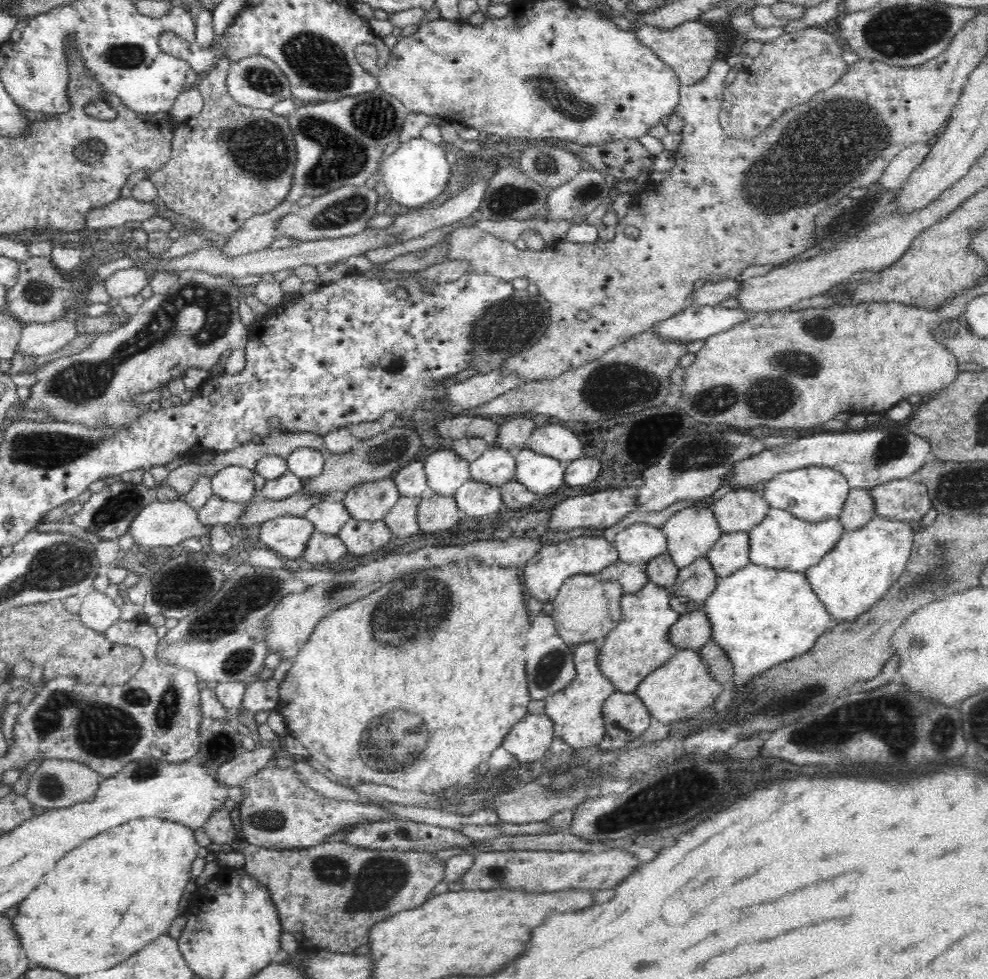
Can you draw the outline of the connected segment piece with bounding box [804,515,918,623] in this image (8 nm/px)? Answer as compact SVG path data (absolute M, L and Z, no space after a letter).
M876 515L862 528L845 530L839 542L818 564L804 572L812 590L838 623L856 620L872 608L903 576L910 560L916 524Z

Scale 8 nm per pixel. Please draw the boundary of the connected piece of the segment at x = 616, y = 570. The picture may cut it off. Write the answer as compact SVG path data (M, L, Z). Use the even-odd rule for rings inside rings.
M619 560L596 574L600 581L621 584L623 594L630 595L636 594L648 582L646 567L646 560L632 561L630 563Z

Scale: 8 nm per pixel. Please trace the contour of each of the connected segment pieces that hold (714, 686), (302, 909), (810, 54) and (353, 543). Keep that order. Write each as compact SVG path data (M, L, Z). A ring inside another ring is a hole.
M696 649L679 650L662 666L656 667L650 675L639 684L635 693L651 713L652 722L656 727L694 720L716 704L719 696L727 689L727 685L716 682L708 672Z
M333 839L315 847L284 850L249 844L240 851L245 858L245 871L259 880L259 884L266 885L271 893L271 899L280 912L283 932L294 935L300 948L305 950L350 953L358 946L370 943L368 932L374 924L397 913L420 907L428 900L431 890L445 878L445 866L434 858L434 852L418 852L415 849L360 848Z
M816 26L786 33L767 42L762 54L756 58L756 65L745 67L724 89L719 110L719 124L724 132L733 139L750 140L770 127L786 110L807 103L820 92L832 88L836 80L847 74L842 50L836 34L816 30Z
M350 518L337 534L347 546L347 552L363 559L371 558L390 542L391 529L383 520Z

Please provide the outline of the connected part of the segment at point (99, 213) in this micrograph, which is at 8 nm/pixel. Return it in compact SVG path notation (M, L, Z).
M134 197L118 198L104 207L95 208L84 214L87 229L95 232L97 229L120 227L127 222L142 222L158 214L161 203L158 200L140 202Z

